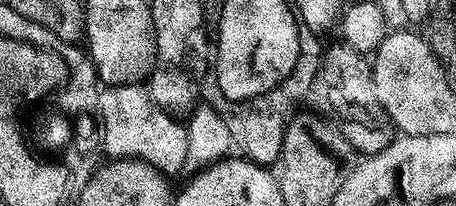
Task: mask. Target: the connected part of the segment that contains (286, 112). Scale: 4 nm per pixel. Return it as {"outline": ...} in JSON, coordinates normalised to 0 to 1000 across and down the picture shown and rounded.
{"outline":[[[658,117],[656,150],[656,286],[643,330],[643,359],[629,388],[618,393],[590,451],[566,471],[553,471],[546,490],[511,490],[476,413],[474,369],[443,369],[441,490],[452,515],[467,524],[496,602],[496,631],[504,641],[504,675],[513,709],[531,723],[535,757],[564,801],[583,811],[614,786],[621,733],[621,675],[629,655],[634,592],[643,583],[662,505],[669,447],[682,422],[691,364],[704,320],[708,218],[702,218],[700,165],[682,150],[671,121]]]}

